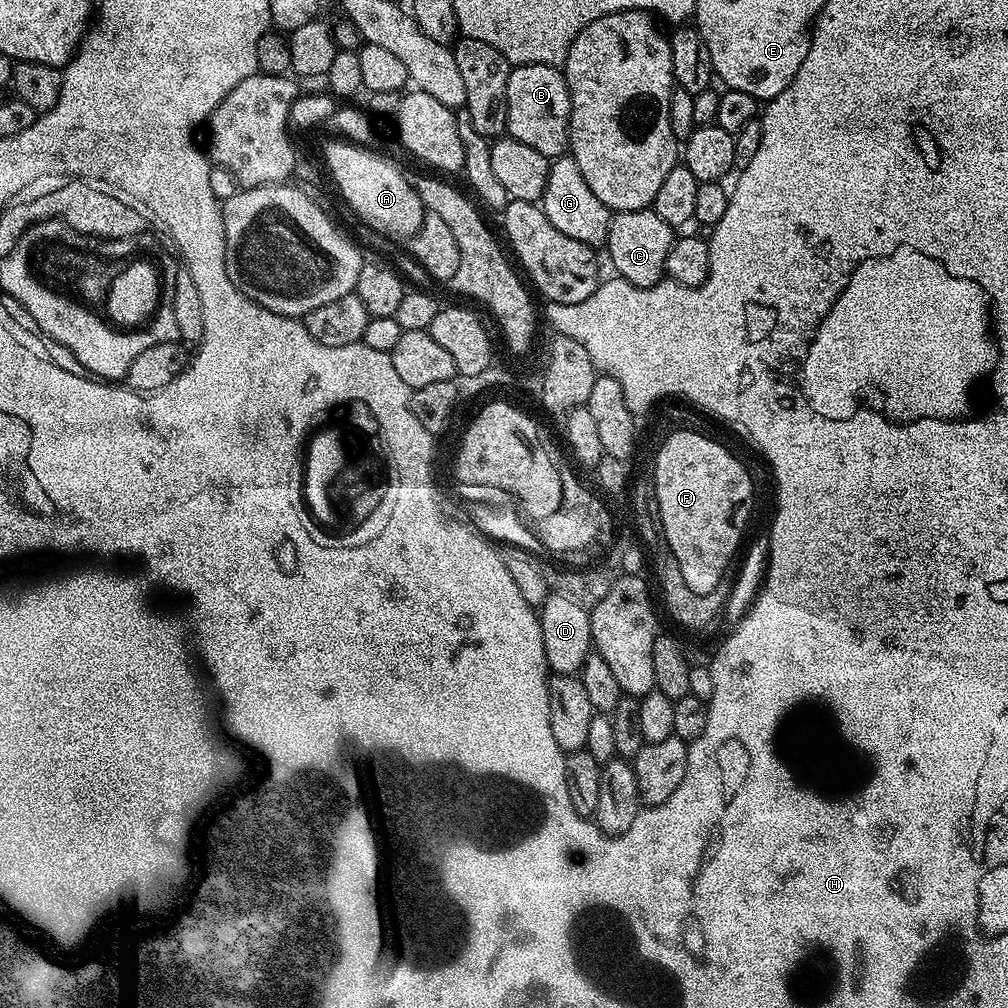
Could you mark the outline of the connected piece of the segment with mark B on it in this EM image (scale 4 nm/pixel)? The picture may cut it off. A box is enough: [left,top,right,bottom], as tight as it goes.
[506,64,570,158]

